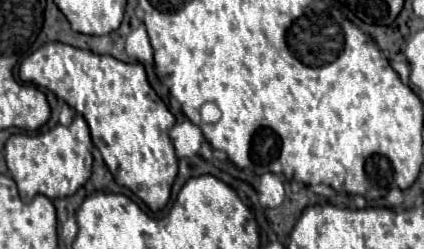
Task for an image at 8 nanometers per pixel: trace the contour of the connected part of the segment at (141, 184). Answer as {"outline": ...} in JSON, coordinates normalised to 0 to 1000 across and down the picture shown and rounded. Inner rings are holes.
{"outline":[[[116,169],[50,249],[45,313],[120,361],[191,458],[215,514],[219,578],[233,594],[267,723],[333,795],[356,851],[389,835],[420,699],[420,639],[399,554],[399,514],[413,498],[413,474],[351,345],[333,257],[295,257],[262,225]]]}

